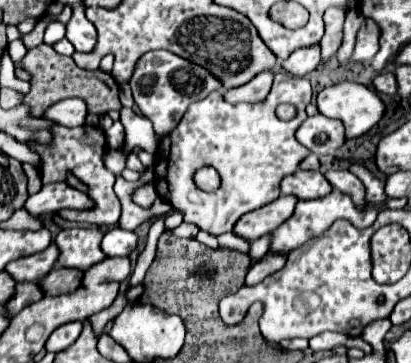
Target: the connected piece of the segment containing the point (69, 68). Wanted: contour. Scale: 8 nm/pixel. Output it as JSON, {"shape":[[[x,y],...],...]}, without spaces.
{"shape":[[[36,46],[32,50],[26,52],[26,56],[20,60],[20,68],[26,70],[32,78],[30,78],[30,92],[22,96],[22,104],[30,106],[30,116],[42,116],[42,112],[64,98],[82,98],[88,104],[88,112],[90,114],[98,114],[104,116],[110,110],[120,110],[120,100],[118,100],[118,92],[120,86],[116,84],[116,80],[102,72],[90,72],[90,70],[80,70],[72,58],[68,56],[60,56],[52,50],[52,46]]]}

